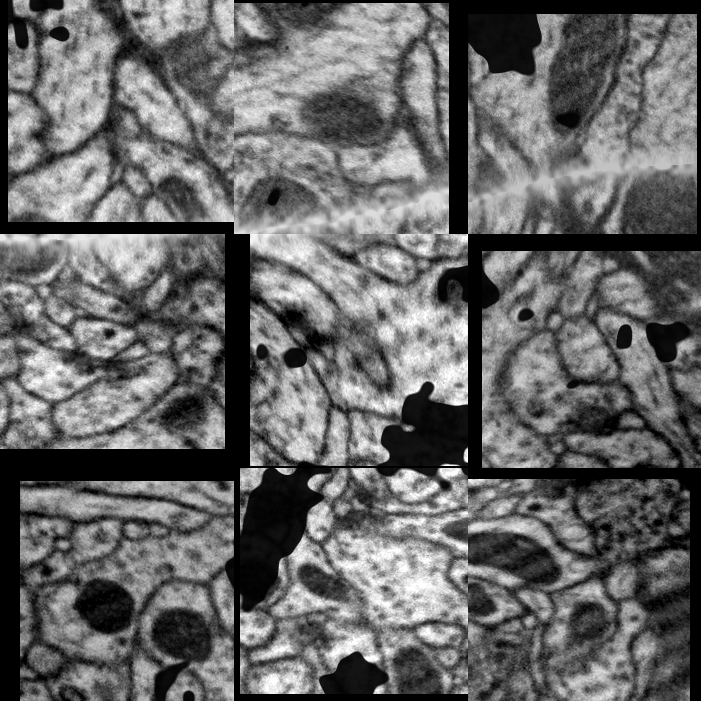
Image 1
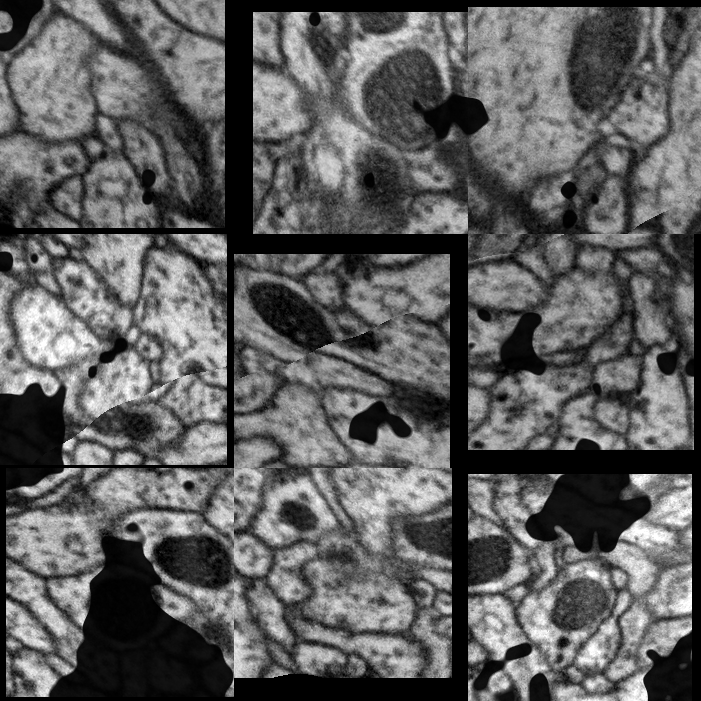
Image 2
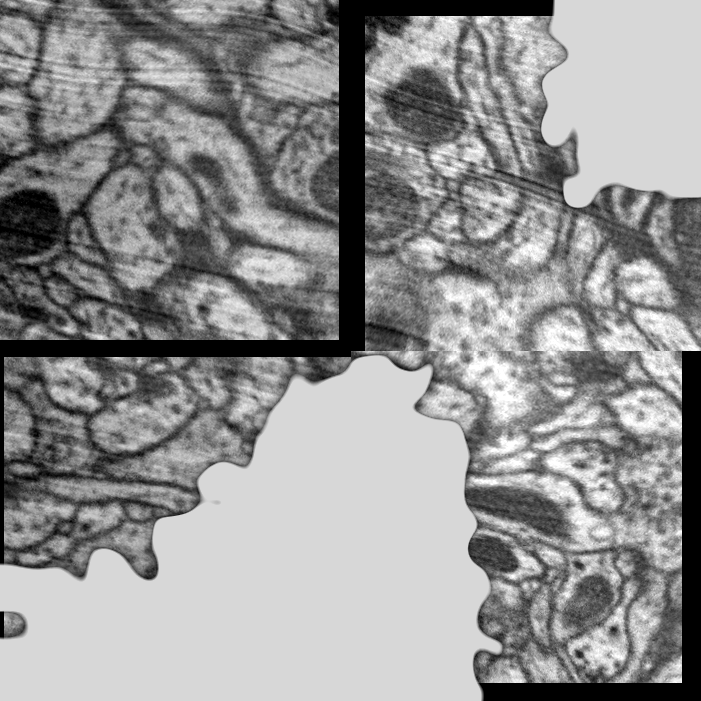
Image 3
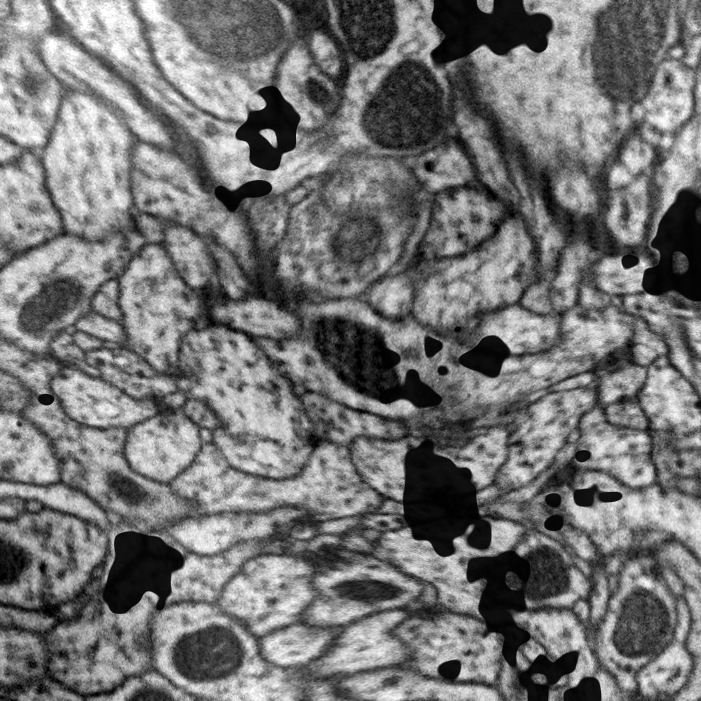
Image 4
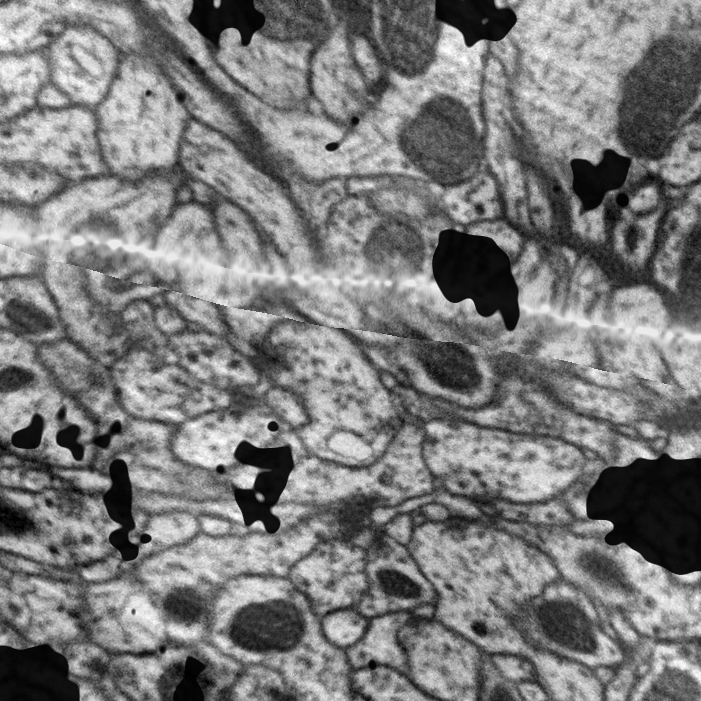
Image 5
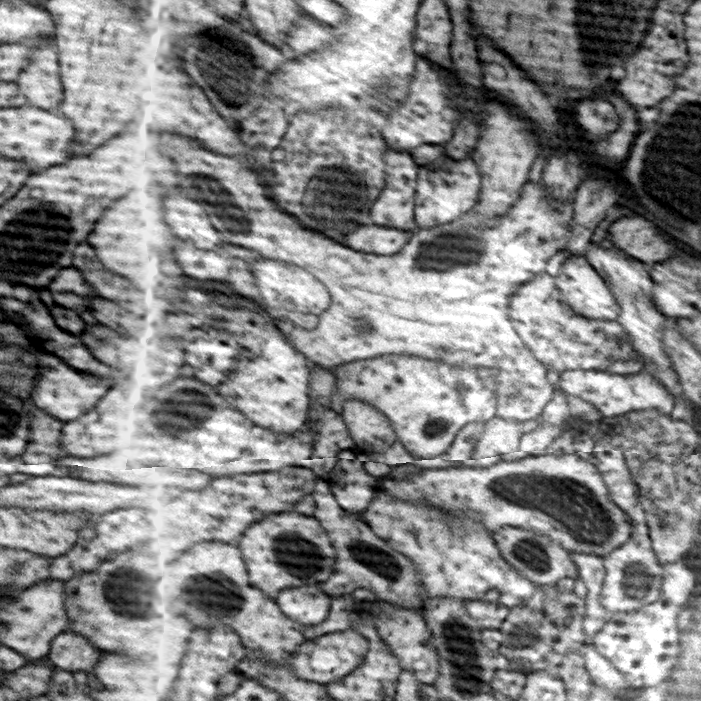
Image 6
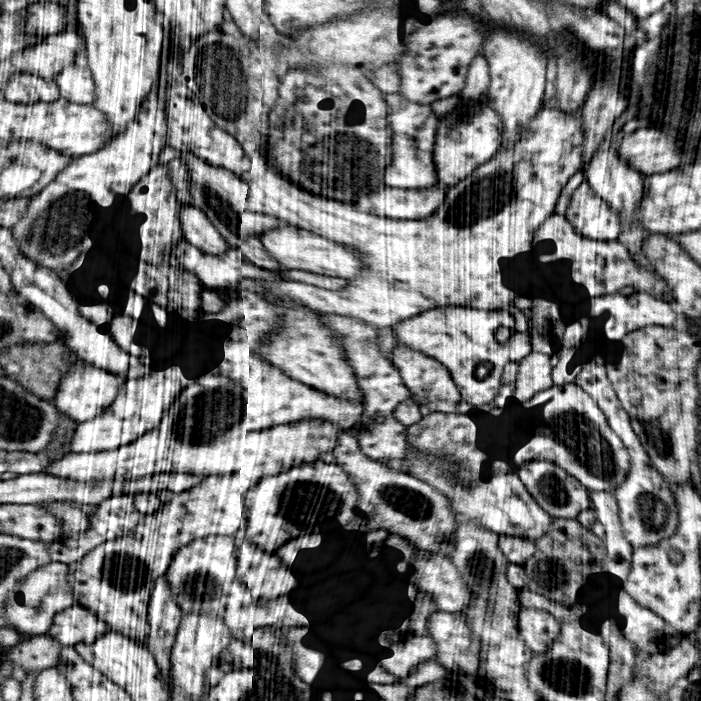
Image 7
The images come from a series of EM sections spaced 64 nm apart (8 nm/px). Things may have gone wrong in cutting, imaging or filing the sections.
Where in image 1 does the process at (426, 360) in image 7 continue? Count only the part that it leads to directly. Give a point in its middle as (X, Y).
(372, 488)

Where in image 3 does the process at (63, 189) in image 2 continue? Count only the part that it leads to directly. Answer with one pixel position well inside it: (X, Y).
(81, 243)

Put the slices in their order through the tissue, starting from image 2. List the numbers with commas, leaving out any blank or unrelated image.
2, 4, 5, 3, 1, 6, 7

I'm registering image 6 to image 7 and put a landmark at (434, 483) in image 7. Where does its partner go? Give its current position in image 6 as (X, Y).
(403, 544)

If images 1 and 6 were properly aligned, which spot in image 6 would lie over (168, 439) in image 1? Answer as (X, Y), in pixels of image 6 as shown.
(170, 437)

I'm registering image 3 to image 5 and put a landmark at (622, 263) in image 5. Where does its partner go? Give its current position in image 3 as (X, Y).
(617, 235)

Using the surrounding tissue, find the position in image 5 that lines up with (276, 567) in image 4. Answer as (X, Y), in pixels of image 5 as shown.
(339, 549)

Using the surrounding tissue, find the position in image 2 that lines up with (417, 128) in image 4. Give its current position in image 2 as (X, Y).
(413, 122)

